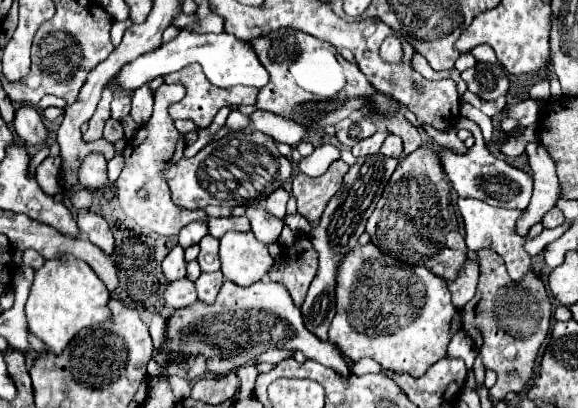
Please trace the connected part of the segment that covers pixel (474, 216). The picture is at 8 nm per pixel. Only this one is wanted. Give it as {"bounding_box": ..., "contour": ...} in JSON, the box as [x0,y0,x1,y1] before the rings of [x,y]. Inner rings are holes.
{"bounding_box":[458,198,544,280],"contour":[[[460,198],[458,200],[458,210],[464,218],[464,228],[466,228],[466,246],[468,250],[494,250],[496,254],[500,254],[506,262],[506,268],[508,268],[508,274],[512,280],[524,280],[526,278],[526,272],[532,272],[534,270],[534,256],[530,256],[526,250],[524,250],[524,244],[538,236],[544,226],[538,222],[530,228],[530,234],[526,236],[518,236],[516,232],[516,220],[518,216],[522,216],[524,210],[508,210],[508,208],[494,208],[494,206],[488,206],[486,202],[482,200],[464,200]]]}

